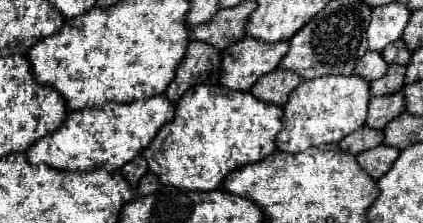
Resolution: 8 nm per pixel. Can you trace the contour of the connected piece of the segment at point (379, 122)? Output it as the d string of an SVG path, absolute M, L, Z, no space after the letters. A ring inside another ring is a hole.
M401 91L385 97L373 97L369 103L367 125L373 129L383 129L391 119L401 115L403 111L405 111L405 97ZM395 103L397 103L397 111L395 111Z

